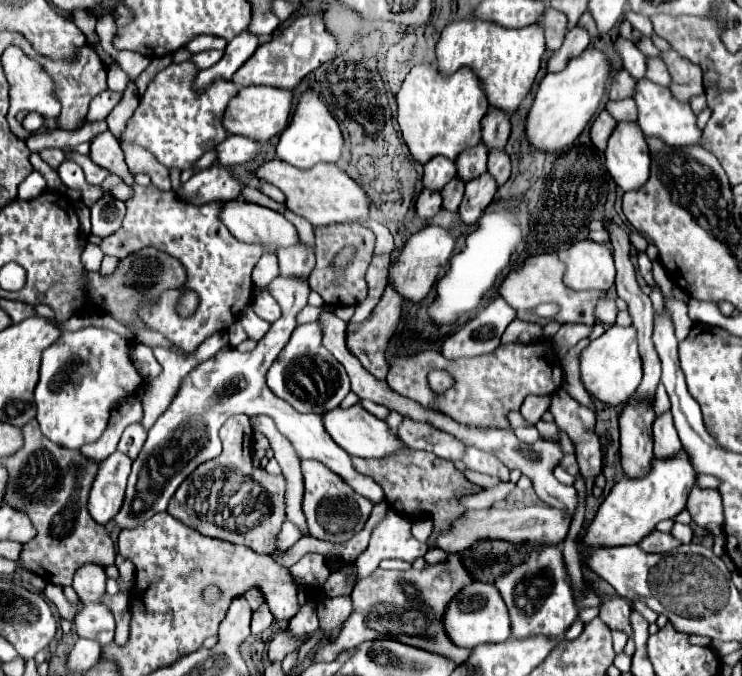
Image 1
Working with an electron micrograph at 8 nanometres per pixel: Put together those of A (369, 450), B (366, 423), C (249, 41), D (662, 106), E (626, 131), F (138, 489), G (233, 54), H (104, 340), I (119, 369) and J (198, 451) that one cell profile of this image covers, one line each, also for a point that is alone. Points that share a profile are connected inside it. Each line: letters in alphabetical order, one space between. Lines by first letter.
A B
C G
D
E
F J
H I

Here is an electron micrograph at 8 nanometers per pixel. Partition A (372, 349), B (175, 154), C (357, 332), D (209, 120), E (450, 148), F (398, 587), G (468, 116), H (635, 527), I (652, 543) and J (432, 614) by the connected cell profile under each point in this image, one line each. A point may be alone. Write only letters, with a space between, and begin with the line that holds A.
A C
B D
E G
F J
H
I

